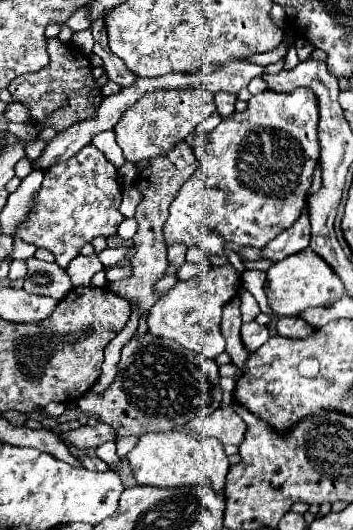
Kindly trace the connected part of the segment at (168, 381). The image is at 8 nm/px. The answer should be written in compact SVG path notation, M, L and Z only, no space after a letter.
M152 333L144 335L134 335L120 353L120 363L118 363L118 375L114 383L96 397L80 397L78 407L86 415L98 417L98 421L110 425L116 431L116 439L122 437L140 437L148 431L170 431L176 427L184 427L188 421L196 417L206 417L212 411L220 407L222 401L222 389L218 383L218 365L214 359L206 359L200 353L192 353L190 349L184 349L182 345L174 343L172 339L160 339Z

